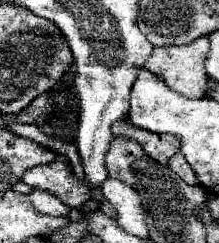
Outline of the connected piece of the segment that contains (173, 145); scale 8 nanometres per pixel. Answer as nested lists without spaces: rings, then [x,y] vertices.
[[[130,120],[114,122],[112,132],[132,136],[146,150],[146,154],[150,154],[150,158],[154,158],[156,162],[160,162],[164,166],[180,150],[180,142],[172,134],[152,134],[152,132],[148,132],[144,128],[134,126]]]

